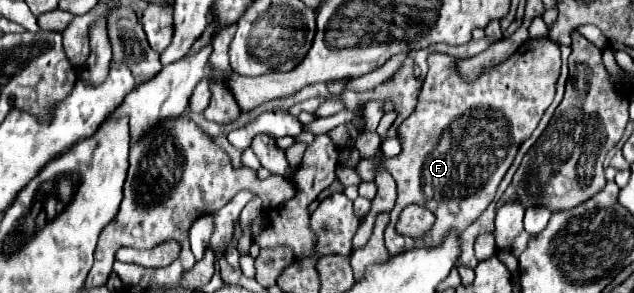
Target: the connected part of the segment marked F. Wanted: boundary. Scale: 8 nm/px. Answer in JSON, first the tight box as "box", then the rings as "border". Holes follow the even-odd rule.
{"box":[385,38,561,256],"border":[[[529,38],[519,46],[519,50],[509,60],[505,60],[497,68],[487,70],[475,82],[463,82],[457,76],[451,56],[433,54],[429,58],[429,72],[425,76],[417,108],[397,128],[401,154],[385,162],[385,166],[391,170],[397,182],[397,192],[399,192],[395,208],[391,212],[391,222],[385,230],[385,246],[391,256],[401,250],[413,250],[413,246],[433,246],[433,242],[441,242],[441,238],[445,238],[445,230],[453,230],[453,226],[457,226],[457,230],[463,232],[489,206],[519,146],[533,134],[543,112],[551,106],[559,72],[561,72],[561,50],[559,44],[549,38],[537,38],[537,40]],[[409,204],[425,206],[437,216],[435,226],[425,236],[427,240],[397,234],[395,224],[399,220],[401,210]]]}

